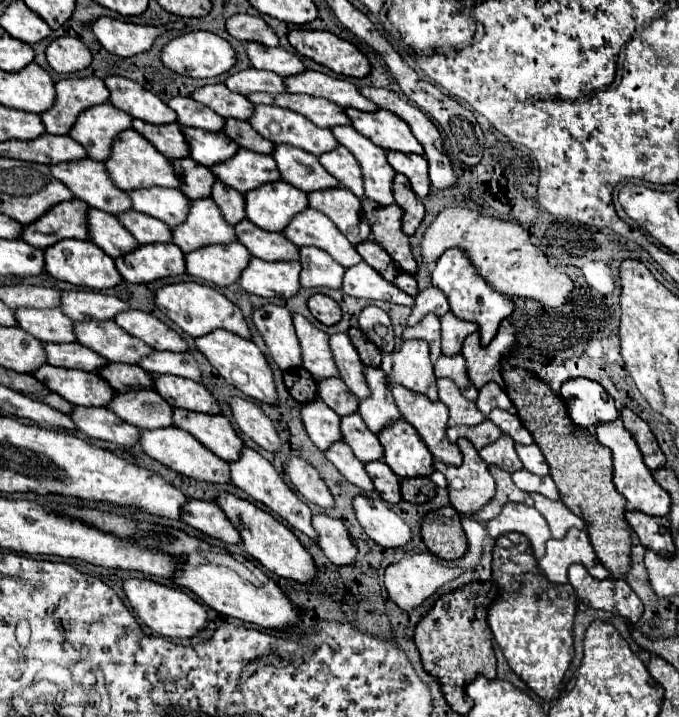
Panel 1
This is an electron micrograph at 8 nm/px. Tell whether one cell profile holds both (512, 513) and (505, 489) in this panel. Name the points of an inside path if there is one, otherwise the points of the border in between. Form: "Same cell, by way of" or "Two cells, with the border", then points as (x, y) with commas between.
Two cells, with the border (487, 523), (490, 520), (496, 518), (496, 516), (500, 514), (502, 508), (506, 504), (520, 503), (525, 505), (532, 505)

